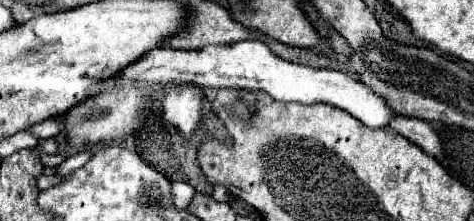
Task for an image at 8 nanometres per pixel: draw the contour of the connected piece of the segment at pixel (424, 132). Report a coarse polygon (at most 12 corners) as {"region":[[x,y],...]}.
{"region":[[399,115],[393,131],[443,161],[441,141],[427,121]]}

